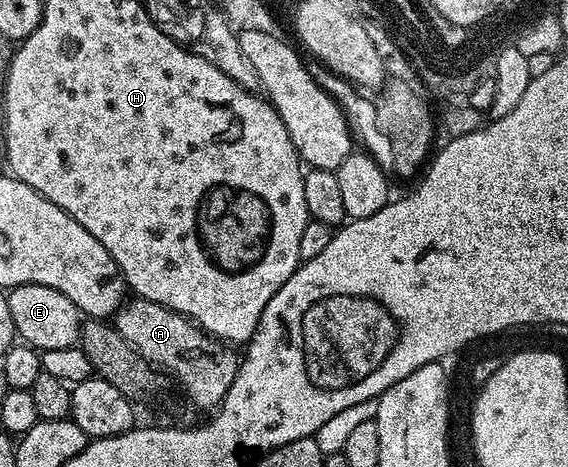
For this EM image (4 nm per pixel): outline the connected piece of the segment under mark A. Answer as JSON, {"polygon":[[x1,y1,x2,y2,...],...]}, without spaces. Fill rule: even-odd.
{"polygon":[[130,297,117,307,111,323,150,365,176,383,180,393,189,397,190,407,193,405,197,410,216,411,227,396,231,384,235,384,239,365,238,351,236,354,233,351,236,349,206,334,196,322,183,317,179,312,163,308,163,304,155,304,146,298]]}

